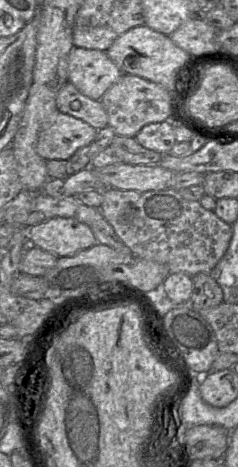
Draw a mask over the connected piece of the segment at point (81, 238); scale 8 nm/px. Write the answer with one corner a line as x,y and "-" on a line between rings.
53,217
28,229
28,244
66,257
90,248
96,238
90,226
75,218

